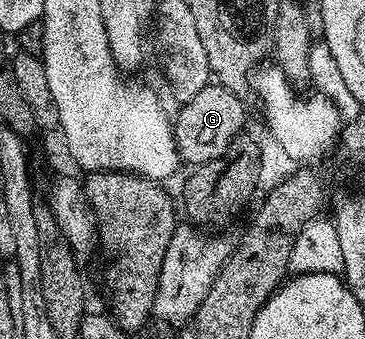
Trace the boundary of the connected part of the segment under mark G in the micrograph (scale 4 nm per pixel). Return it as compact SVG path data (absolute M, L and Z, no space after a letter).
M210 81L206 87L199 89L199 93L188 96L181 107L181 112L175 115L173 125L173 136L177 142L177 148L182 160L186 164L200 165L207 161L215 161L231 145L233 139L242 134L245 123L245 103L241 100L242 96L236 91L222 87L216 81Z

